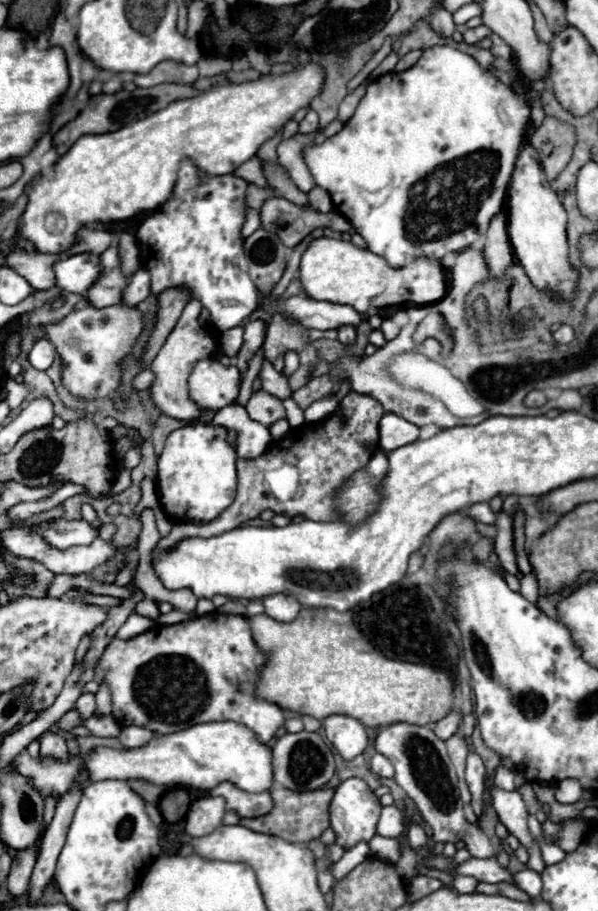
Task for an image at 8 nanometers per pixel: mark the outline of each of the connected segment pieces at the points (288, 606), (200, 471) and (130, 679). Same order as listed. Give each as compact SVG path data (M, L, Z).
M270 595L264 599L266 615L270 615L276 621L294 621L302 609L302 605L292 595Z
M190 425L172 431L158 457L156 493L172 523L210 523L220 517L236 497L236 451L226 439L226 429Z
M208 613L184 623L154 627L126 641L118 637L112 639L104 655L100 657L96 679L108 681L114 703L112 715L120 727L138 725L162 735L208 721L234 721L254 731L260 743L268 743L274 737L276 729L284 723L282 707L256 695L256 683L260 679L256 671L260 671L260 667L268 659L270 655L256 645L250 631L250 621L246 617L228 613Z

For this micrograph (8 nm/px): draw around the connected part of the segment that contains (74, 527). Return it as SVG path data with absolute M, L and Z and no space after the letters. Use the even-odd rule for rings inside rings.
M56 519L56 525L52 529L40 525L34 527L36 531L42 531L42 537L48 543L54 543L54 547L72 547L72 545L86 545L92 543L92 539L98 535L98 529L92 529L86 521L64 521Z

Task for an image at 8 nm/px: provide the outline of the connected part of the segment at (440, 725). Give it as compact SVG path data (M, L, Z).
M452 711L450 715L446 715L444 719L440 719L434 727L434 733L440 737L440 739L448 739L450 735L454 735L458 731L458 721L460 721L460 713L458 711Z

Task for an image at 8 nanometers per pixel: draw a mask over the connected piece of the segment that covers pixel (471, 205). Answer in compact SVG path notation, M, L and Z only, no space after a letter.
M440 45L440 47L426 49L414 67L400 71L400 73L386 73L386 75L376 77L368 85L366 95L362 97L356 113L344 125L344 129L338 135L326 139L322 145L304 147L302 157L310 169L316 185L320 185L322 189L326 189L330 193L336 211L342 213L354 225L354 229L366 239L368 249L374 251L376 255L382 255L390 267L404 267L410 259L414 259L418 255L426 255L430 259L442 259L446 253L462 251L464 247L468 247L484 237L484 233L488 231L490 219L502 209L502 205L506 201L506 187L508 187L510 175L514 171L516 157L522 149L522 139L526 135L528 123L530 123L530 103L520 93L516 93L512 87L502 83L488 69L480 67L470 55L460 53L458 49L452 49L450 45Z

